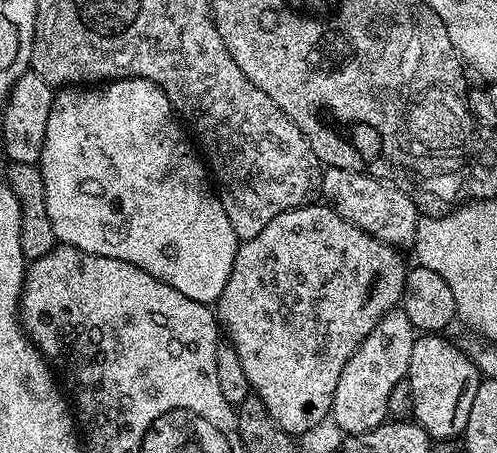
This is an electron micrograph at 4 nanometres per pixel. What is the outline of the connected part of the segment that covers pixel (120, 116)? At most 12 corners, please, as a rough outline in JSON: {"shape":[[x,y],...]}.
{"shape":[[163,89],[52,97],[62,245],[218,302],[233,224]]}

